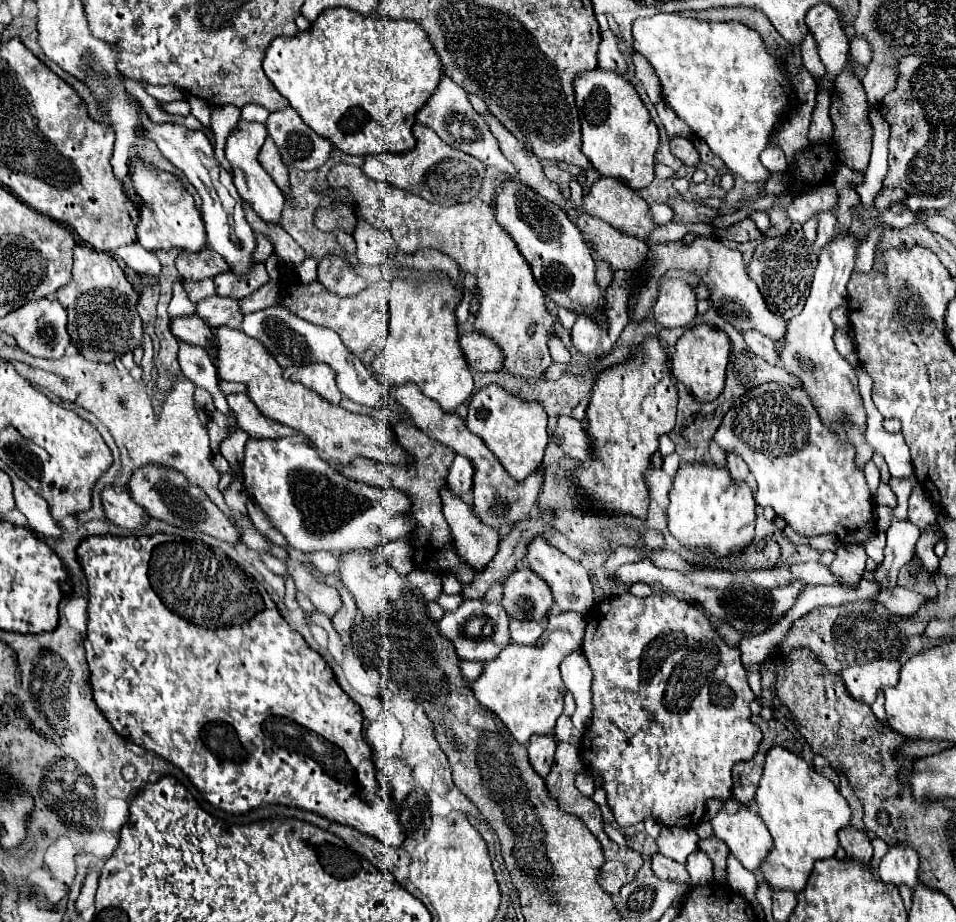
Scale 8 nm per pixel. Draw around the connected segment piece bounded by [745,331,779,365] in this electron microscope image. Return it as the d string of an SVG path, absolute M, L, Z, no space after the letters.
M757 331L745 333L745 339L747 339L749 349L755 355L759 355L763 361L767 361L769 365L777 365L779 363L779 351L777 351L777 347L775 347L775 343L771 339L767 339L765 335L759 335Z

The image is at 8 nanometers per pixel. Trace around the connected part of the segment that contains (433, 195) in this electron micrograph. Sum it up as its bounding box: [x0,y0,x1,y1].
[363,123,485,205]

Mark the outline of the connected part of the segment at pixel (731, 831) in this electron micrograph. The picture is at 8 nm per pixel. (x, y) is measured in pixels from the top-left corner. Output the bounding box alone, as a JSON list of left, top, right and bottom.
[711,797,773,871]

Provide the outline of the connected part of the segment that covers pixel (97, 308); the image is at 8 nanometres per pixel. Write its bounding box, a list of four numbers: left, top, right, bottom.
[57,245,143,361]

